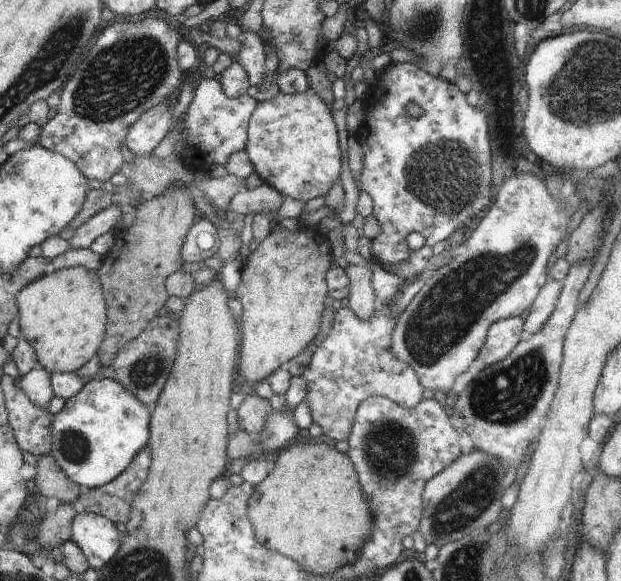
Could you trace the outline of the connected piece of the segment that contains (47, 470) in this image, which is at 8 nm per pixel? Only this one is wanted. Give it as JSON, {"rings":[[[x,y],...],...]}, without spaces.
{"rings":[[[51,454],[37,458],[35,490],[47,498],[57,498],[63,504],[77,505],[82,491],[80,485],[69,479]]]}

